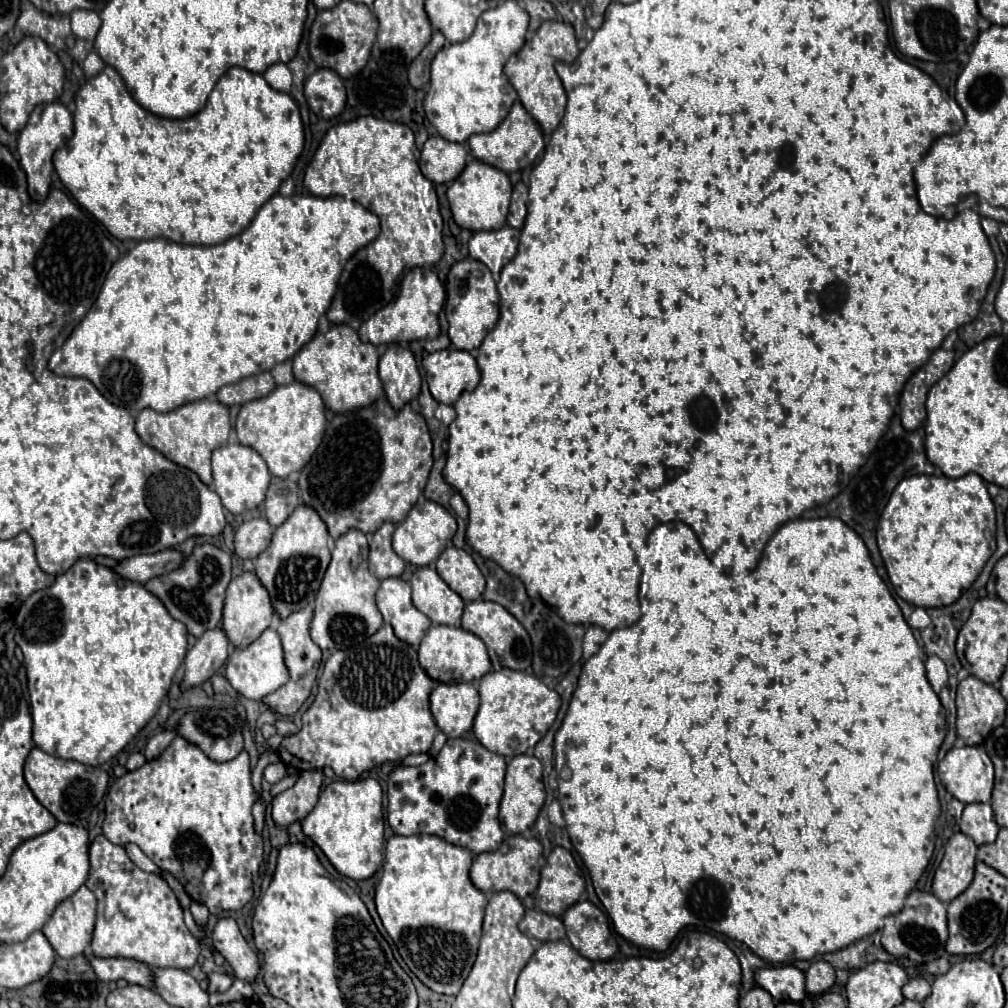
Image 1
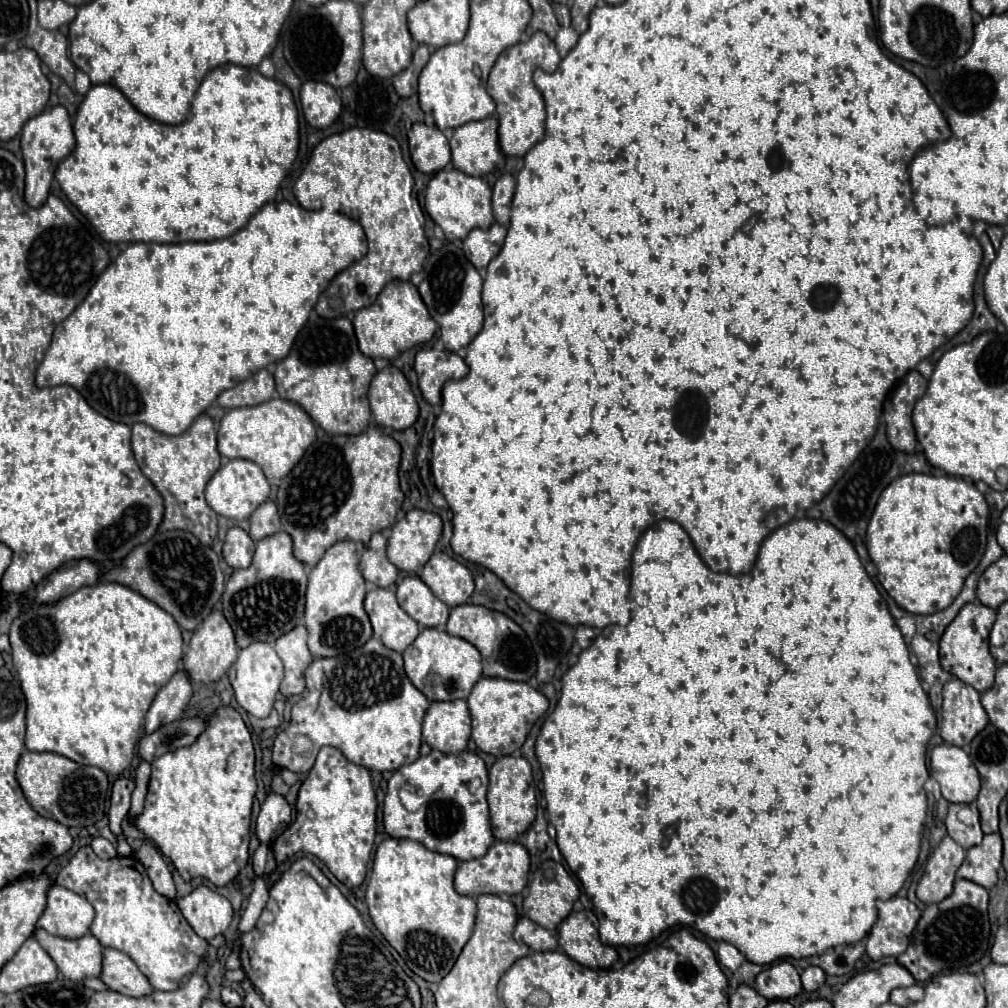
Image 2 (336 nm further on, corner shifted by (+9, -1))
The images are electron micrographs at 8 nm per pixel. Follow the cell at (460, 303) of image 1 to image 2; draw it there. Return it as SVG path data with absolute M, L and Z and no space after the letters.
M445 244L441 250L433 252L423 266L423 282L419 284L419 294L429 308L433 320L441 326L441 340L447 350L457 352L465 348L483 328L483 304L481 290L483 278L475 270L475 266L465 258L463 250Z

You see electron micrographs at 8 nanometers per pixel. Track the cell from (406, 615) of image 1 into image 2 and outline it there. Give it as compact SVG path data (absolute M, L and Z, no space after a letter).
M389 588L369 590L365 610L373 624L373 636L395 652L403 652L419 634L419 624L397 604L395 592Z

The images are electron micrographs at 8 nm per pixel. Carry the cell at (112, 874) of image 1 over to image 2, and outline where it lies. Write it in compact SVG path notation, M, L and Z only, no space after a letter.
M83 846L71 862L61 868L55 884L77 892L91 902L95 908L91 934L101 946L125 952L155 990L179 988L183 976L191 974L207 952L207 942L193 932L187 920L183 920L175 902L153 890L143 864L135 858L115 856L111 860L101 860L91 846Z

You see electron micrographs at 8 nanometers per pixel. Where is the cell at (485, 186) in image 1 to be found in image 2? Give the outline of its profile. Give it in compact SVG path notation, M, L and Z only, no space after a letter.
M457 168L441 170L427 184L425 210L429 212L433 222L441 226L449 240L463 240L473 228L489 228L493 224L491 186L483 178L469 176Z

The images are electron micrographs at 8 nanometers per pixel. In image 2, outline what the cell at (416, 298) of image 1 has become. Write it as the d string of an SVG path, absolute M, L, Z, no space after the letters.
M393 280L383 288L373 306L355 312L353 326L359 350L369 358L387 358L387 360L399 356L407 348L429 342L437 330L437 324L435 320L431 320L417 286L405 280Z

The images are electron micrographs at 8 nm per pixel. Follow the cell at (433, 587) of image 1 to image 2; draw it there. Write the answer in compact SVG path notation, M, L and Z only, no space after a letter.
M405 576L397 588L399 606L423 628L443 628L449 606L443 604L419 576Z

